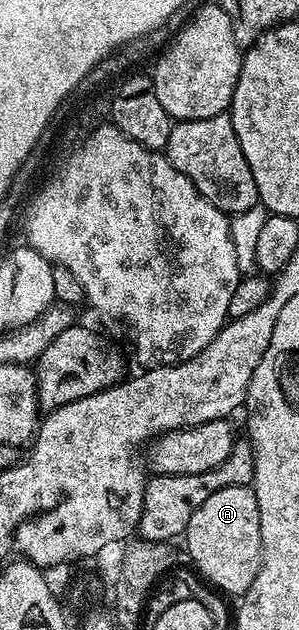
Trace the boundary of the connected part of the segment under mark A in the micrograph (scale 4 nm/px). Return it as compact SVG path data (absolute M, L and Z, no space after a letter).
M252 485L223 487L208 496L191 516L190 523L185 528L183 542L188 561L193 561L194 568L211 585L218 586L225 594L234 594L234 596L245 594L247 588L251 588L261 567L261 525L257 497Z

